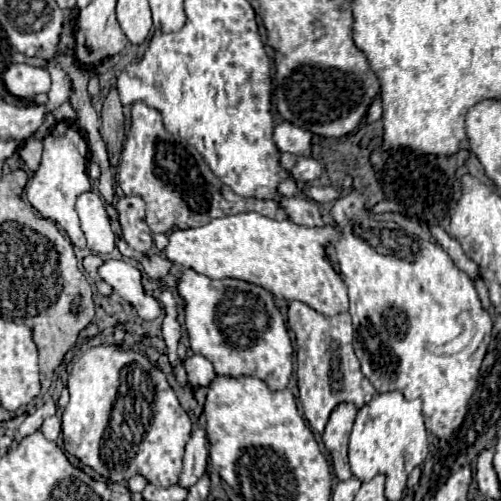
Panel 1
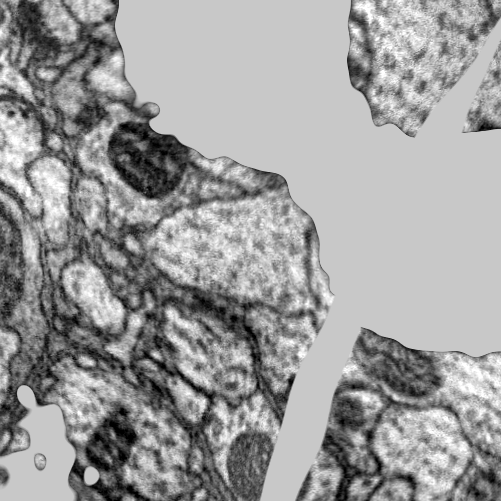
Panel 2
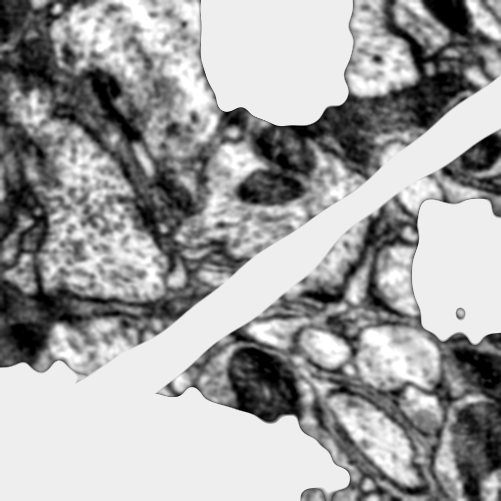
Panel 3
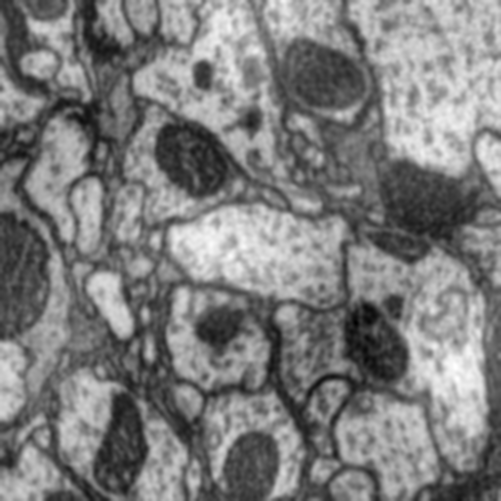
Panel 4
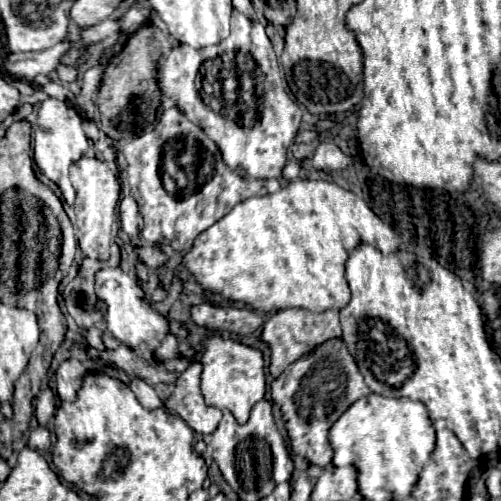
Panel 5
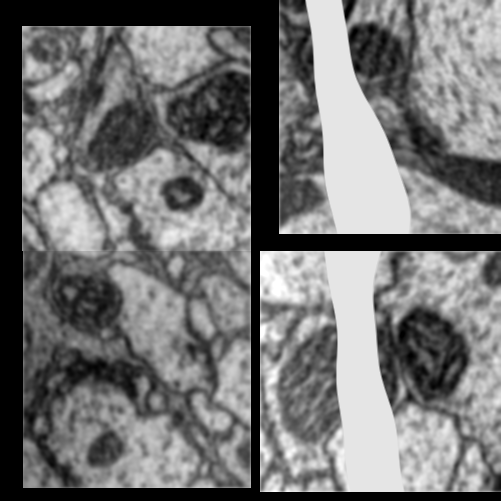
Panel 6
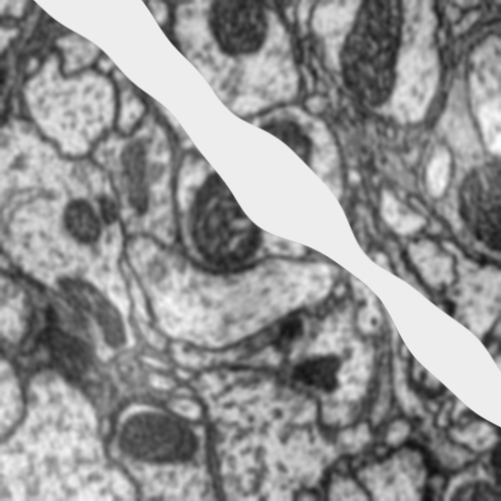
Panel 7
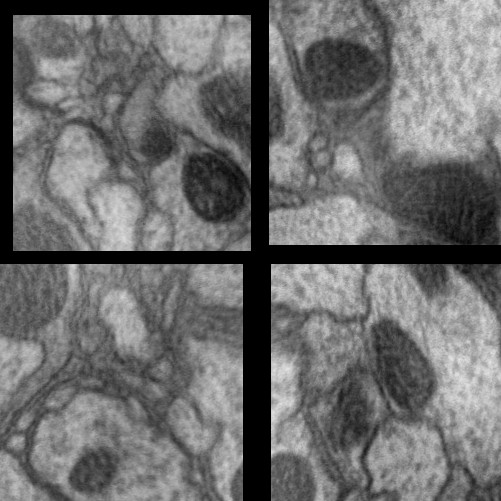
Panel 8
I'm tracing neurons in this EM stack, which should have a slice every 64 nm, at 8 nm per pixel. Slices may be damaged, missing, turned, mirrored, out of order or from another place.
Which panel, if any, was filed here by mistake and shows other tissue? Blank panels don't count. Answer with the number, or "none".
3

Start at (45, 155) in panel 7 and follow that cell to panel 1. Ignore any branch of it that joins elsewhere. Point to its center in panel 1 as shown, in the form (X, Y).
(413, 326)

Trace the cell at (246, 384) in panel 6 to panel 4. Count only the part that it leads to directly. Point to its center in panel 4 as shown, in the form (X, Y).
(210, 343)

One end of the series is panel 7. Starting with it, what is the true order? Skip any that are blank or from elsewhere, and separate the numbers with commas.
7, 1, 4, 2, 8, 5, 6

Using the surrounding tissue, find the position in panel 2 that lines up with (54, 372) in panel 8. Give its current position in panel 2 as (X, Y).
(38, 354)

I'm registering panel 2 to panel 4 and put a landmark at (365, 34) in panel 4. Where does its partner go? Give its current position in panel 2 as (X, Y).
(370, 30)

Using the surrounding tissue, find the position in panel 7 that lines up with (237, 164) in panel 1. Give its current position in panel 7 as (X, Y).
(236, 386)

